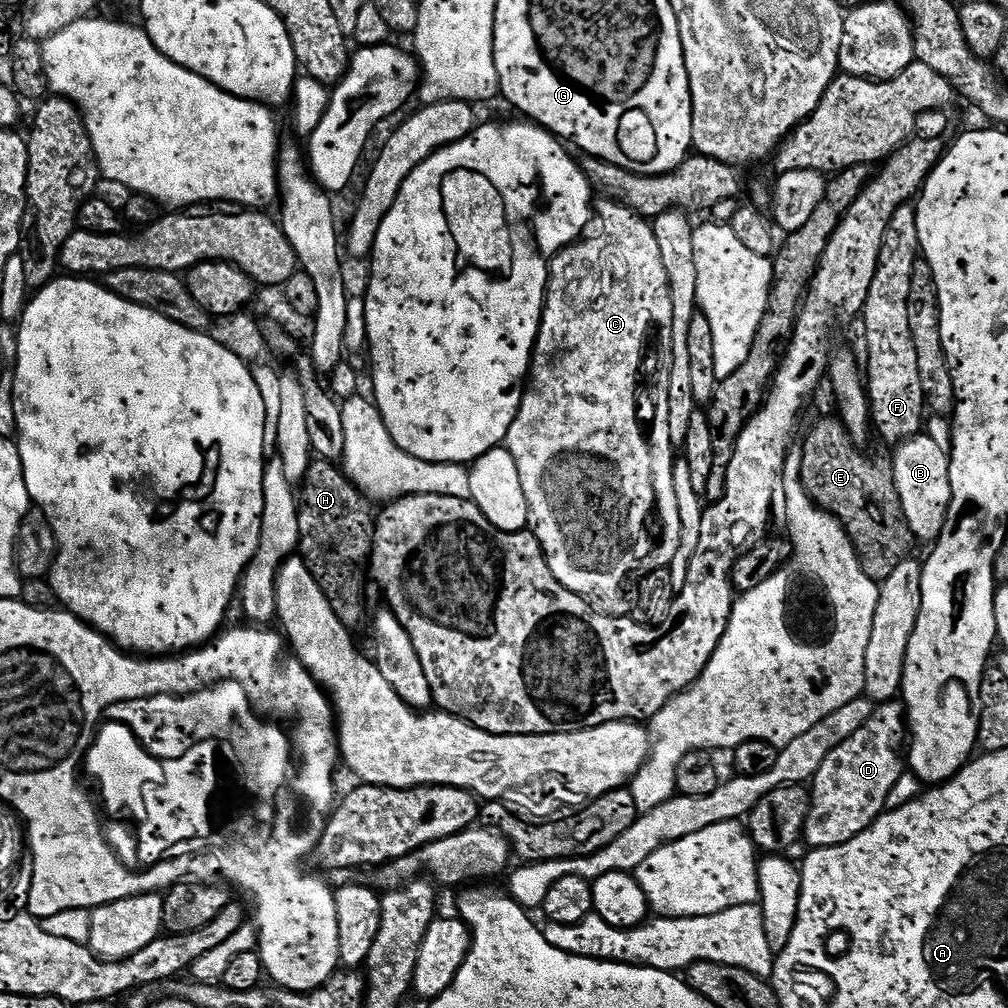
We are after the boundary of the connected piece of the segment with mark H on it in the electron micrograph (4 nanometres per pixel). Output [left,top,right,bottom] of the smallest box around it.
[298,458,374,630]

